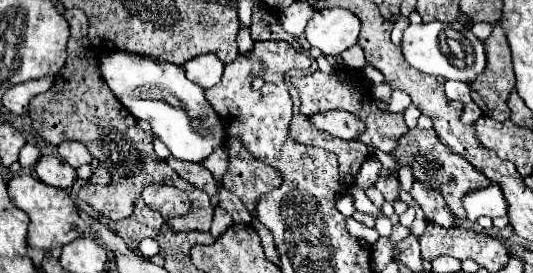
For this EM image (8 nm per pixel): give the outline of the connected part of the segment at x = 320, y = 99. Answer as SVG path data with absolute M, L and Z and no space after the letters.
M341 68L337 70L337 76L333 74L325 74L321 70L317 70L315 74L303 76L303 78L291 78L291 84L301 92L301 112L305 116L313 116L317 112L325 112L325 110L347 110L355 116L359 116L359 120L365 122L365 130L355 138L371 148L379 148L383 152L391 152L397 146L399 136L403 136L407 132L407 124L403 120L401 112L391 112L389 106L385 102L377 102L371 98L371 82L365 82L365 78L361 76L359 70L355 68Z

